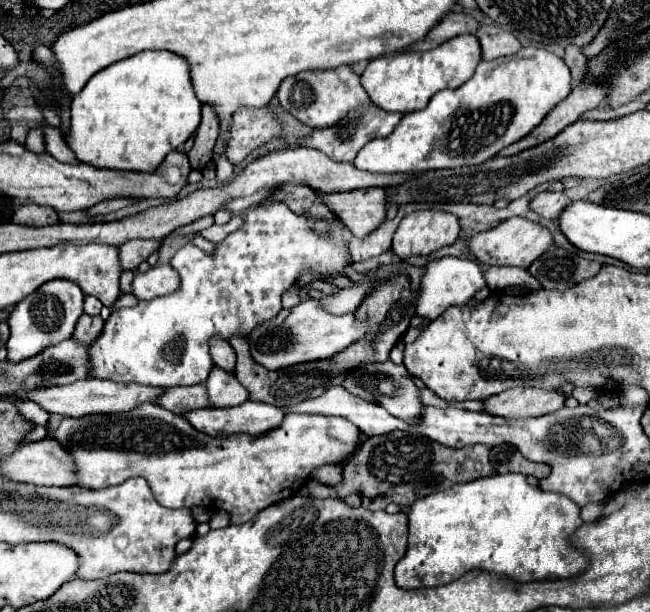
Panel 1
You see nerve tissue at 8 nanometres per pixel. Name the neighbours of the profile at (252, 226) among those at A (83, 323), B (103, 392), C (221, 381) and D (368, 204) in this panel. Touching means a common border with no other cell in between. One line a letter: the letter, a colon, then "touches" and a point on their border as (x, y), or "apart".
A: touches (98, 334)
B: touches (127, 382)
C: touches (208, 374)
D: touches (344, 226)

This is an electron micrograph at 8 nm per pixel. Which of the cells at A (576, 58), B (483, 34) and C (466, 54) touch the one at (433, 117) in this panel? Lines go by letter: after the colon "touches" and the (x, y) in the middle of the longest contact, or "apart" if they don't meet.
A: touches (569, 69)
B: touches (504, 56)
C: touches (444, 89)

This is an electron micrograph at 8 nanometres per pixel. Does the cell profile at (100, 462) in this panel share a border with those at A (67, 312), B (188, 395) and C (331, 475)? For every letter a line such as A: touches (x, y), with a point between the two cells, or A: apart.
A: apart
B: touches (167, 409)
C: touches (323, 465)

